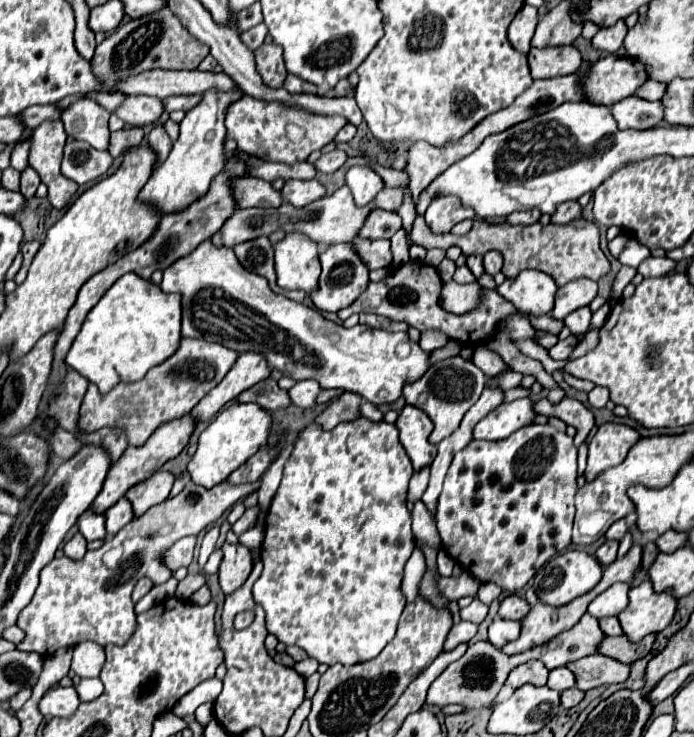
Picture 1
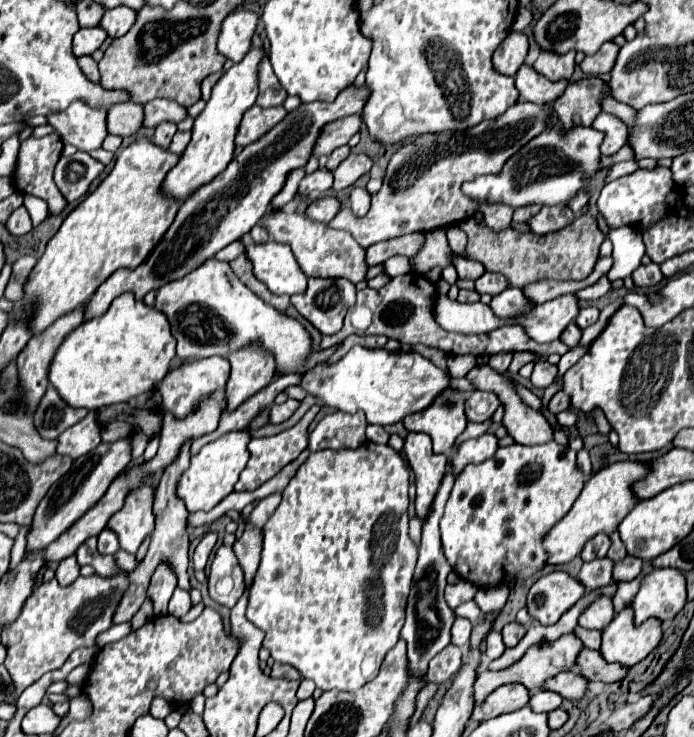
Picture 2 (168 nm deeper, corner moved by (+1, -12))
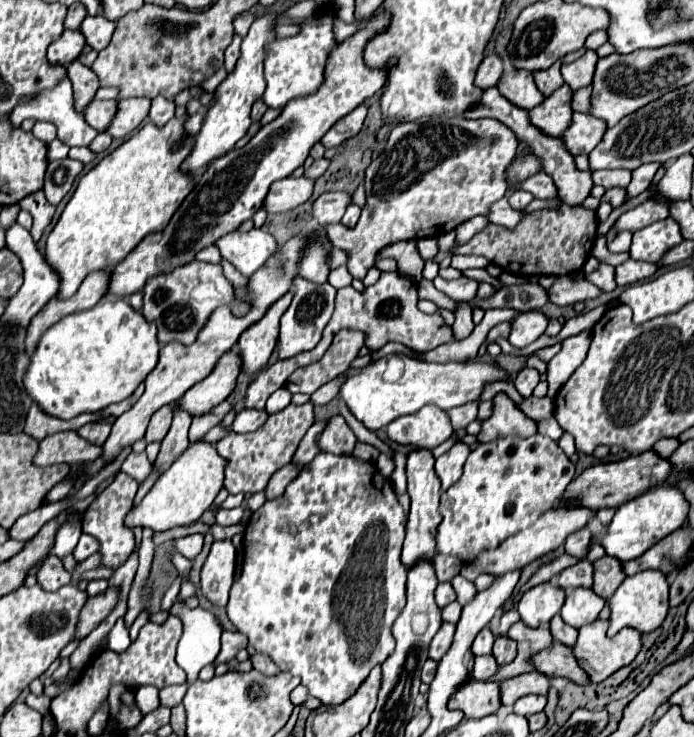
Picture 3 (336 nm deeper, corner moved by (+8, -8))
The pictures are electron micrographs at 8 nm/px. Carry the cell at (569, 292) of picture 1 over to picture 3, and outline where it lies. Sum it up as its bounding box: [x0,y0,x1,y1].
[508,312,548,348]

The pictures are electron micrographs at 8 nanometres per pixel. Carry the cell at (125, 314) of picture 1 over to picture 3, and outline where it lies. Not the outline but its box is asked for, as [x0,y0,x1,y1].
[24,300,158,420]

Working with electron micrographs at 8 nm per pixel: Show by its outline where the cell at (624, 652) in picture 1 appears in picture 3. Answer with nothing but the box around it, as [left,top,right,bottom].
[530,642,590,684]

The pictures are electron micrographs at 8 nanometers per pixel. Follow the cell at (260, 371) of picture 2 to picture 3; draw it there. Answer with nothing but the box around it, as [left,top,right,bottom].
[238,292,294,374]

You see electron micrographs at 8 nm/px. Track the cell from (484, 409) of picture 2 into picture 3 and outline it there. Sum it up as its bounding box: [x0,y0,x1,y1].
[448,404,478,430]

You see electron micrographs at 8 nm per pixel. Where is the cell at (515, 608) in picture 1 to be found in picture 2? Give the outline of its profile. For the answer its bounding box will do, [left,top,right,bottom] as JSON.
[503,622,525,648]

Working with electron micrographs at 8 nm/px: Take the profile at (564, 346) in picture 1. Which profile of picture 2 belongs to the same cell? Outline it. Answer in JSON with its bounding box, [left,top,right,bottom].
[531,362,557,388]

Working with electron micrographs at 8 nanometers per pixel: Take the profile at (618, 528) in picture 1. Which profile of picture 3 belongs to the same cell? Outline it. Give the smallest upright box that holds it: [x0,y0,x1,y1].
[564,528,592,560]

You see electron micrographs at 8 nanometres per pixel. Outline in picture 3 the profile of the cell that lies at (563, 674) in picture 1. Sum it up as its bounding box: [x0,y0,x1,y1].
[514,694,546,716]

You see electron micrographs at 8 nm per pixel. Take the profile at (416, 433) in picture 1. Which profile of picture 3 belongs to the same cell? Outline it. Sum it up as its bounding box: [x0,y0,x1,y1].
[402,450,440,570]

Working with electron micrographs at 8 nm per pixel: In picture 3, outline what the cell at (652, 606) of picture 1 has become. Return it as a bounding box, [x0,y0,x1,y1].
[572,620,642,684]

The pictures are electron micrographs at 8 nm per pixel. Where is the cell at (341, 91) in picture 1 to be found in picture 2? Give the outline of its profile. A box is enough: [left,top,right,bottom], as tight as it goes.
[83,86,369,320]

